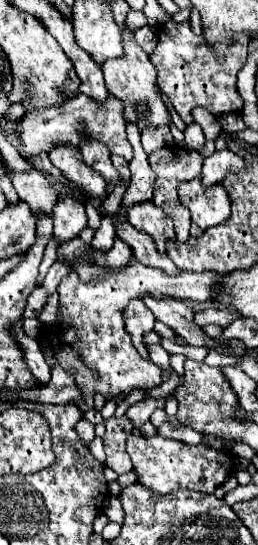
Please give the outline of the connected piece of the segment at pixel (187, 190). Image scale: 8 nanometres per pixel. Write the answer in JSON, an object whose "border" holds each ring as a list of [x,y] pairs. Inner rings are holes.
{"border":[[[192,179],[180,185],[178,195],[180,195],[180,203],[190,211],[192,221],[200,229],[220,225],[230,215],[230,199],[222,185],[204,189],[200,179]]]}

